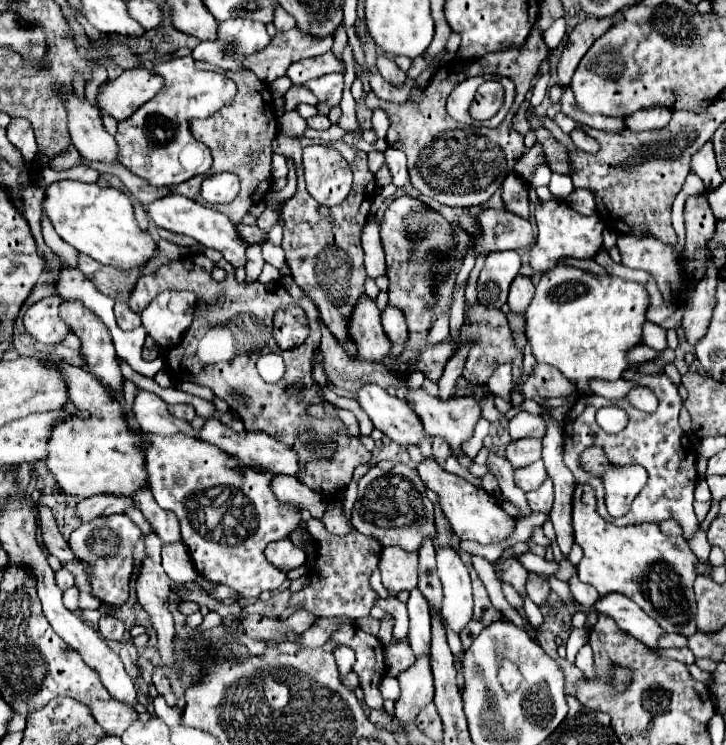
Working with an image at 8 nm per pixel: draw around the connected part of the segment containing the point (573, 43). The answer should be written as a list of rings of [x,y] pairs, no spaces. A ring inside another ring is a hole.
[[[614,15],[610,19],[584,19],[578,23],[572,33],[568,35],[568,43],[562,51],[562,59],[558,63],[558,83],[560,85],[570,85],[570,79],[580,63],[580,59],[586,55],[590,45],[606,33],[614,25]]]

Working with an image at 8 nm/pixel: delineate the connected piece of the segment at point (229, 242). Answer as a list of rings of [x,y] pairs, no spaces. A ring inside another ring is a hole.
[[[166,195],[162,199],[156,199],[146,207],[146,211],[156,227],[162,227],[162,229],[168,229],[168,231],[174,231],[180,235],[188,235],[188,237],[196,239],[198,243],[202,243],[204,247],[218,249],[234,269],[246,265],[244,253],[246,253],[248,245],[238,237],[236,225],[232,225],[226,215],[222,215],[210,207],[204,207],[188,197],[182,197],[182,195]]]

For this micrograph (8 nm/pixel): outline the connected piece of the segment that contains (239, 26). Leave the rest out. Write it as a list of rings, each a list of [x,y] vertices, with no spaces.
[[[232,19],[218,25],[212,49],[194,49],[192,57],[196,61],[214,63],[226,71],[242,71],[244,59],[266,49],[270,45],[270,35],[264,23]]]

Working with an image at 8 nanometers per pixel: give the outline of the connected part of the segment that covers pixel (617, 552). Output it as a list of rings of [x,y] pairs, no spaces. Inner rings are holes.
[[[580,485],[572,501],[572,525],[574,541],[582,547],[584,559],[578,565],[578,577],[582,583],[592,585],[600,595],[622,593],[640,605],[666,633],[692,635],[694,623],[694,553],[682,537],[676,537],[676,545],[664,545],[668,539],[660,531],[658,523],[638,523],[628,527],[616,527],[604,521],[596,513],[596,497],[590,485]]]

